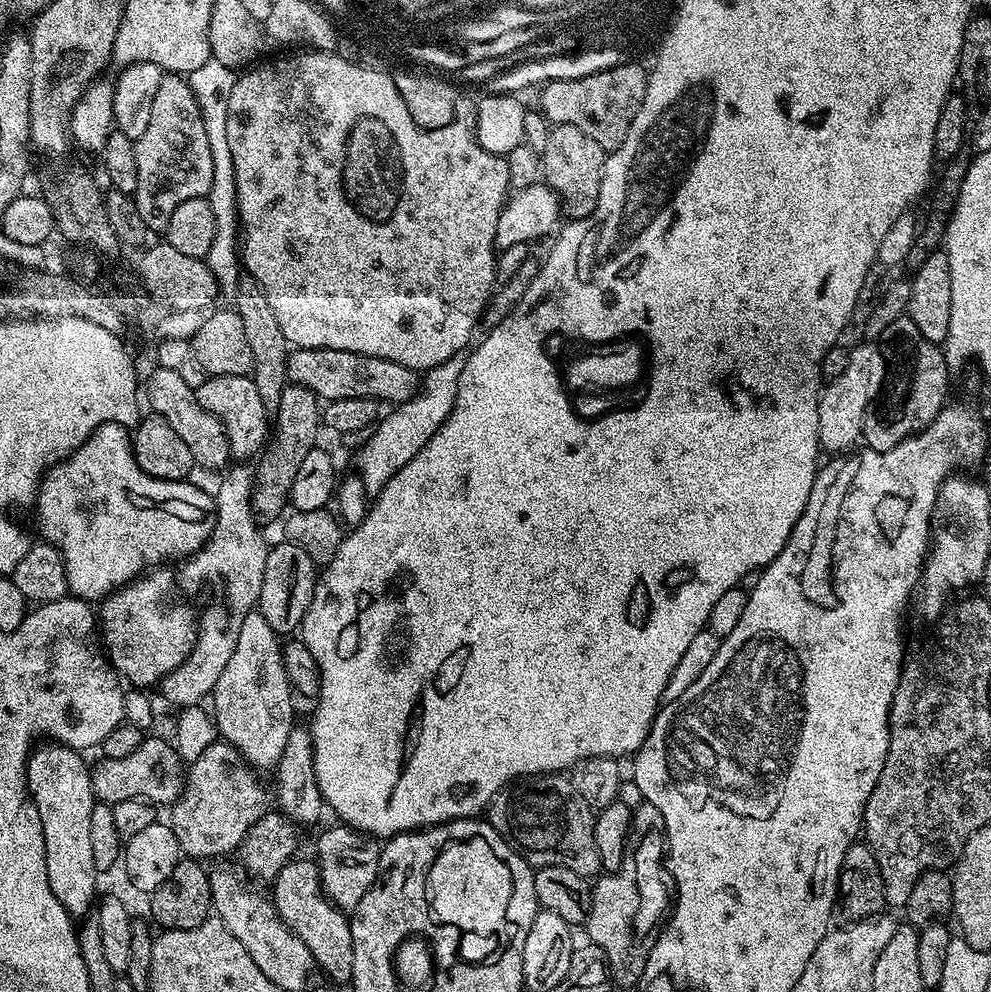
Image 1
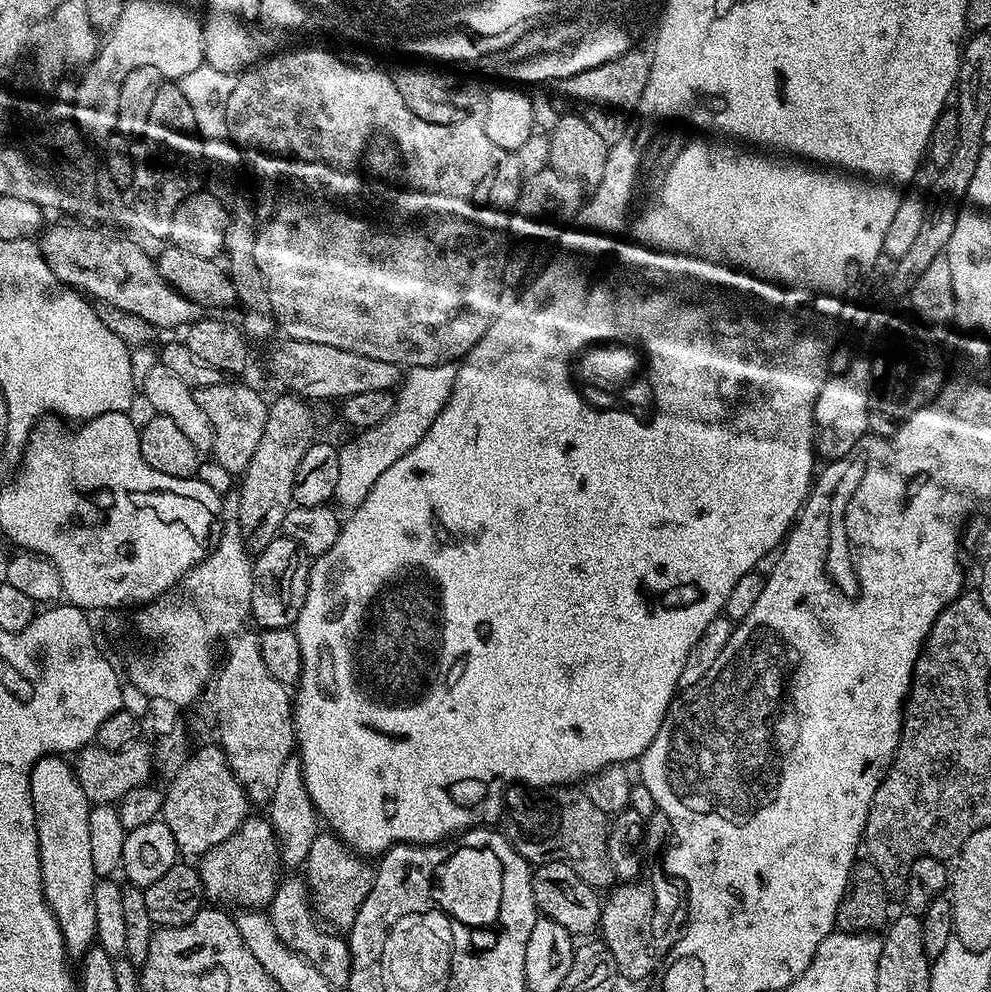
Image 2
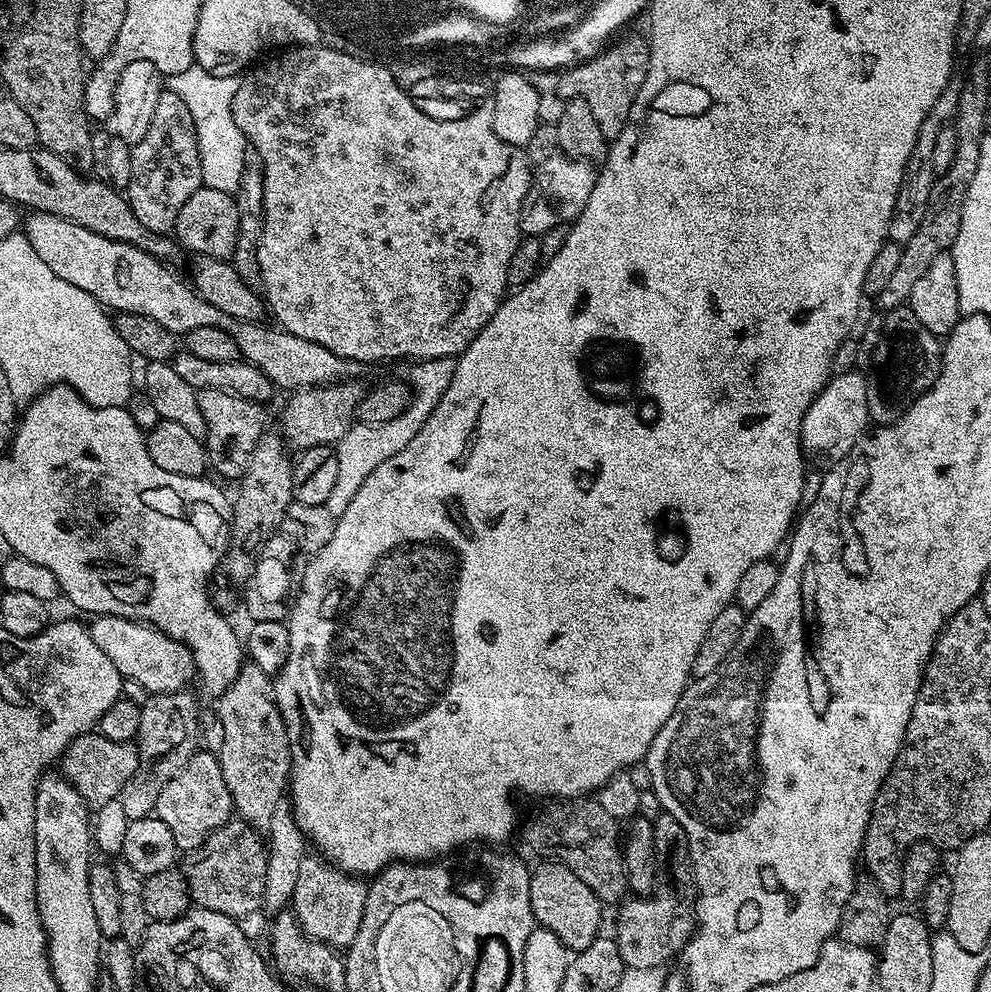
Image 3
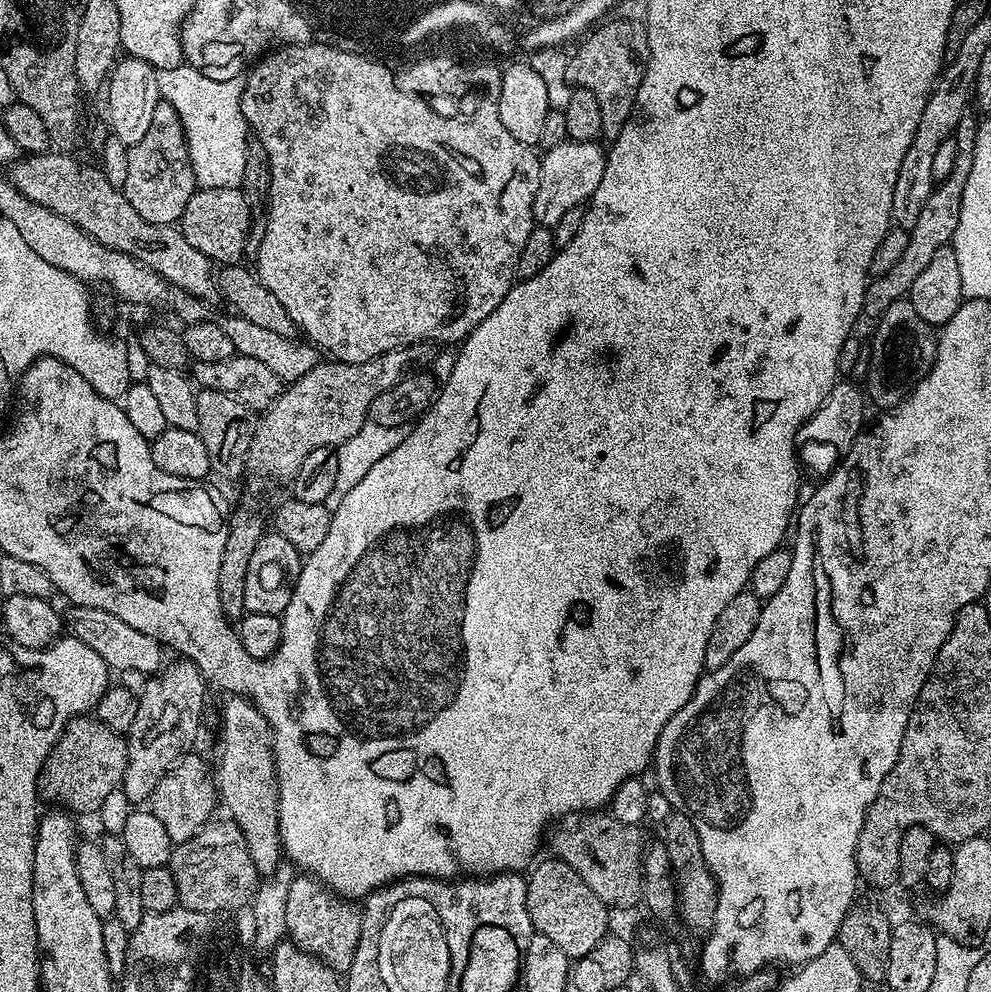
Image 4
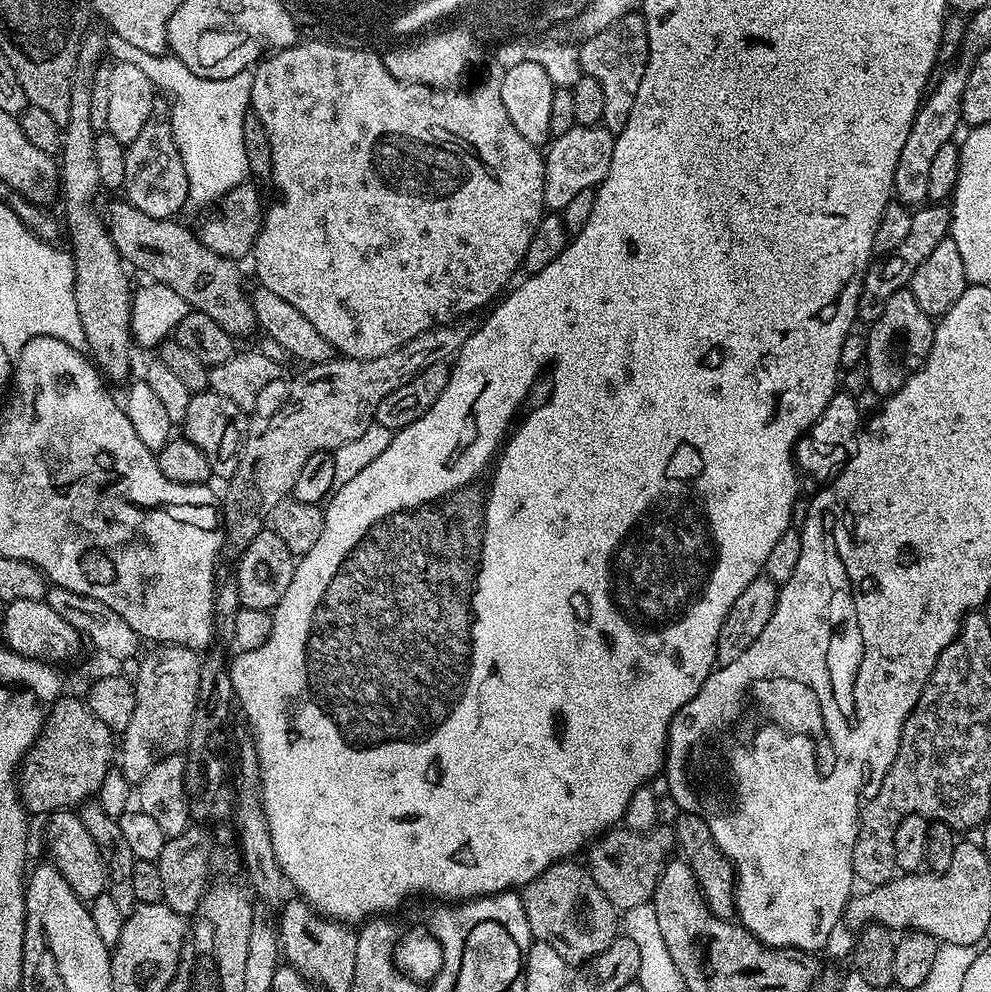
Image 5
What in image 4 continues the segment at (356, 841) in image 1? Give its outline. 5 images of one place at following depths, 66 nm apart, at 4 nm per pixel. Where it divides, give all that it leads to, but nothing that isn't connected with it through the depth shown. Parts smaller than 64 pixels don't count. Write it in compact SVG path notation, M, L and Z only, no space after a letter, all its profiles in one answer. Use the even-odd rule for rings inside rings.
M293 875L290 894L286 894L287 939L312 956L318 957L326 966L341 974L348 973L358 950L358 942L362 938L363 921L361 909L353 901L336 895L315 876Z

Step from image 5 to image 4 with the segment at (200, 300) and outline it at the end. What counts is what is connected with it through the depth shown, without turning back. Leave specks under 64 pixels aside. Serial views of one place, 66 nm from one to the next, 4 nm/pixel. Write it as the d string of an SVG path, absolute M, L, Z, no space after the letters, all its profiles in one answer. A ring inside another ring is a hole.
M49 150L37 156L21 155L11 165L10 179L19 192L26 194L26 198L30 198L30 202L38 202L38 206L46 206L50 210L54 210L54 214L62 214L62 218L77 224L86 235L96 239L103 248L118 250L122 254L132 256L138 262L150 266L150 270L158 273L167 284L173 284L174 287L182 289L186 294L197 296L199 300L211 301L212 295L214 297L217 295L218 276L214 271L212 261L206 258L206 254L194 250L194 246L190 246L190 242L186 242L186 238L182 238L179 227L171 224L146 222L146 218L142 218L138 214L138 210L134 210L134 206L130 206L123 191L110 186L110 182L104 177L104 173L100 171L99 167L86 168L79 164L72 154L65 154L60 150Z

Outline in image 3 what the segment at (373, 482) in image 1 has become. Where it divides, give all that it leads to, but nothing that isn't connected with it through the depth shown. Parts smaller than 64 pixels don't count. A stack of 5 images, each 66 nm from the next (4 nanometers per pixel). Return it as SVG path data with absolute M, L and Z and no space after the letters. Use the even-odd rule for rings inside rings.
M447 356L413 363L406 377L411 392L406 410L402 410L398 418L390 418L390 422L353 423L352 427L346 430L346 434L342 434L340 441L334 445L338 454L338 475L330 498L326 498L324 503L330 514L336 517L342 515L346 506L350 506L350 498L358 494L358 486L362 486L362 482L366 482L366 478L370 478L370 474L374 474L374 470L378 470L378 466L386 462L386 458L394 458L394 454L398 454L398 450L403 450L414 439L414 434L418 434L418 430L426 426L426 418L434 414L434 406L442 402L442 394L446 394L450 378L454 378L456 361L457 357Z

